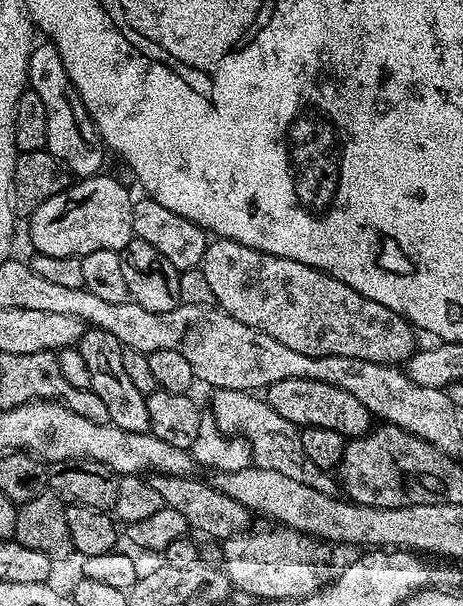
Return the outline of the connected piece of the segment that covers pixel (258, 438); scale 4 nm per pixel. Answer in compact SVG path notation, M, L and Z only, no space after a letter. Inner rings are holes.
M215 390L211 395L214 396L210 399L209 414L224 434L241 437L249 443L253 466L276 469L276 473L284 473L284 477L292 477L292 481L320 489L320 493L335 494L335 476L308 461L308 453L304 453L302 444L302 431L292 421L280 417L276 409L266 404L265 398L248 391Z

